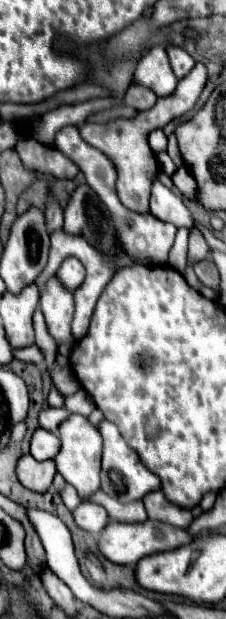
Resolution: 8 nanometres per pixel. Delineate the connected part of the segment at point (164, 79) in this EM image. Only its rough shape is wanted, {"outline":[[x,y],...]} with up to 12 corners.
{"outline":[[156,44],[134,72],[156,96],[174,92],[178,78],[164,46]]}

